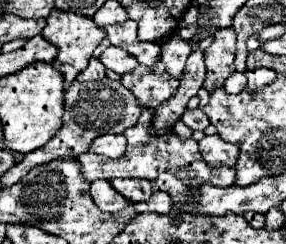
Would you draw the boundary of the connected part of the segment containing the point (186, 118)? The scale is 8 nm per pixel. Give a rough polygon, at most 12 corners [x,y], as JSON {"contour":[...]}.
{"contour":[[202,108],[186,110],[182,122],[192,130],[206,130],[210,126]]}

